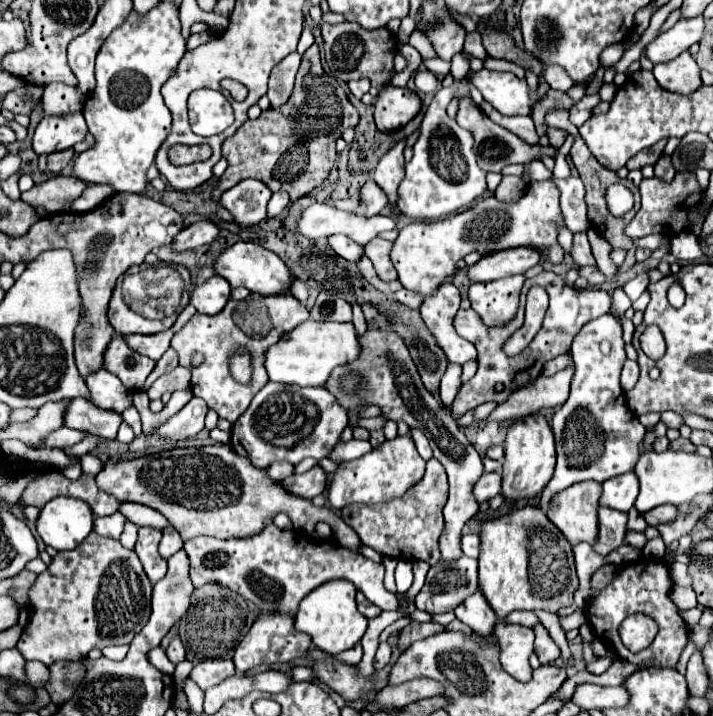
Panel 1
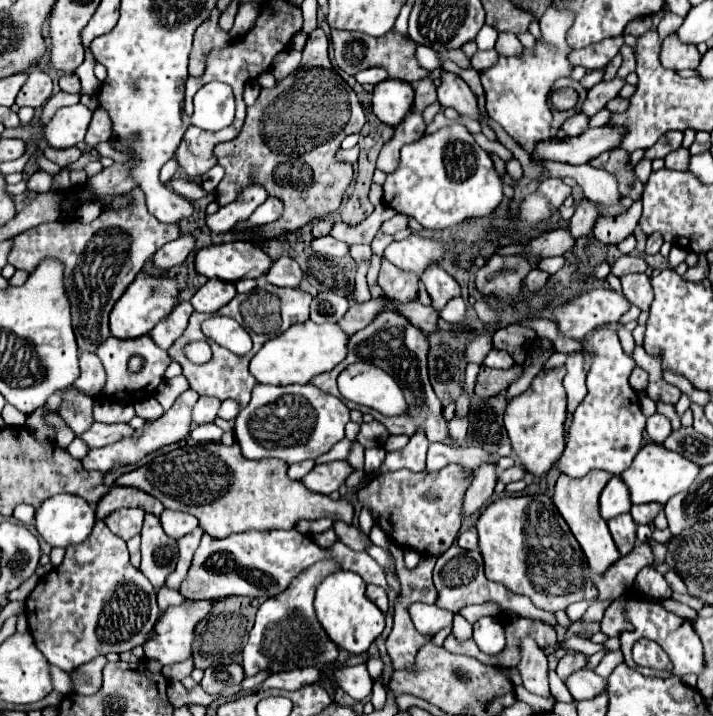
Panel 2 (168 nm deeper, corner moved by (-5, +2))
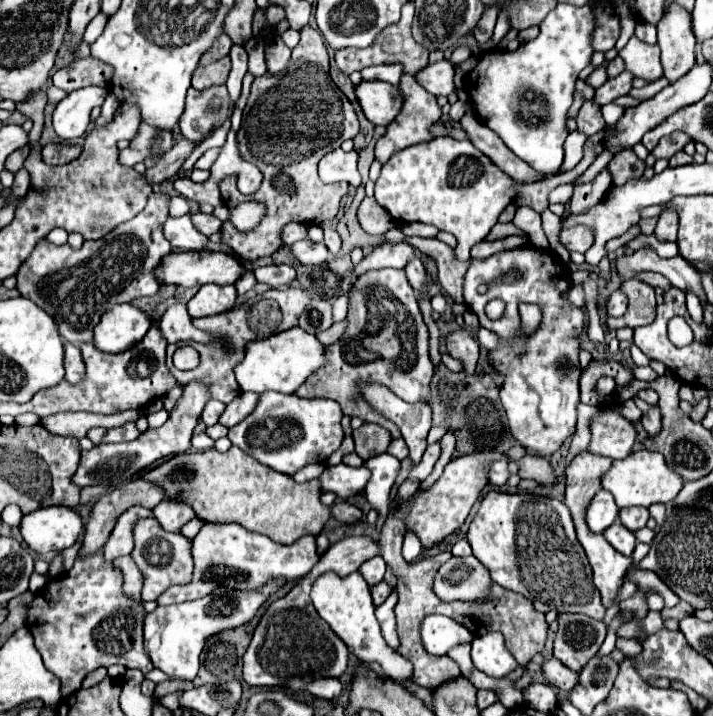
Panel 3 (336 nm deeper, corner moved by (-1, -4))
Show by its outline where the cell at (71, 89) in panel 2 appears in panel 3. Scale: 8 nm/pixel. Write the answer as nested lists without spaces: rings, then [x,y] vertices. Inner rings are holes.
[[[88,56],[88,58],[74,58],[70,66],[58,70],[52,76],[52,82],[66,92],[72,92],[84,86],[94,86],[94,84],[108,88],[112,74],[114,74],[112,66]]]

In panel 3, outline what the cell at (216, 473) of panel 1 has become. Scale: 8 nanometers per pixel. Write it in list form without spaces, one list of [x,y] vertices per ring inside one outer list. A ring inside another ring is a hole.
[[[236,446],[224,454],[212,448],[200,454],[174,456],[146,472],[142,478],[160,484],[166,490],[166,498],[186,498],[196,516],[204,522],[238,522],[246,530],[266,534],[278,544],[292,544],[306,534],[318,536],[330,516],[336,516],[336,520],[344,524],[362,518],[362,512],[347,501],[324,506],[320,502],[320,480],[298,484],[292,476],[262,466]]]

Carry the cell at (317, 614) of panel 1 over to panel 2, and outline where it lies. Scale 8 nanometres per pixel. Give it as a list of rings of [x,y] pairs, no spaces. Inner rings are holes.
[[[334,572],[322,580],[322,584],[316,590],[314,610],[318,616],[320,626],[326,630],[330,640],[342,650],[348,650],[350,654],[362,654],[370,648],[370,642],[374,642],[382,630],[384,630],[384,614],[364,596],[366,584],[360,576],[354,572]]]

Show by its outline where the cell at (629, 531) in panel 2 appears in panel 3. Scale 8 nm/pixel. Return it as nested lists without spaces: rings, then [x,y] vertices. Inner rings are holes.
[[[618,520],[602,534],[620,554],[624,556],[632,556],[632,550],[636,546],[636,538],[634,532],[630,532],[626,526],[622,526]]]

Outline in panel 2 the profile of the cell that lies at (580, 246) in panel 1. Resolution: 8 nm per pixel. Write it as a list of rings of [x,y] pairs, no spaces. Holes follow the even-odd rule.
[[[582,200],[578,210],[574,212],[574,216],[570,218],[568,230],[572,232],[574,238],[584,238],[584,236],[588,236],[592,232],[592,226],[594,226],[596,218],[598,218],[598,214],[592,208],[592,204],[588,200]]]

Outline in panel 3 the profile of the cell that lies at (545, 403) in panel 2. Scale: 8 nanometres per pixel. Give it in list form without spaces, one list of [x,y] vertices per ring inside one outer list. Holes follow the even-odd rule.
[[[524,246],[502,250],[486,260],[472,258],[464,276],[466,306],[478,316],[482,328],[492,330],[500,338],[498,348],[490,350],[488,360],[492,368],[504,376],[500,386],[500,400],[510,422],[510,432],[516,442],[522,444],[530,454],[544,458],[550,458],[552,452],[556,452],[562,442],[576,430],[576,406],[580,402],[578,380],[582,374],[578,360],[578,336],[586,328],[584,310],[568,300],[568,292],[572,288],[570,274],[558,254],[552,252],[554,250]],[[510,272],[518,272],[520,278],[514,282],[504,282],[504,276]],[[480,284],[490,284],[486,294],[476,292]],[[494,298],[506,302],[504,316],[498,320],[490,320],[484,314],[484,306]],[[520,302],[542,306],[542,322],[538,324],[536,332],[528,336],[520,330]]]

